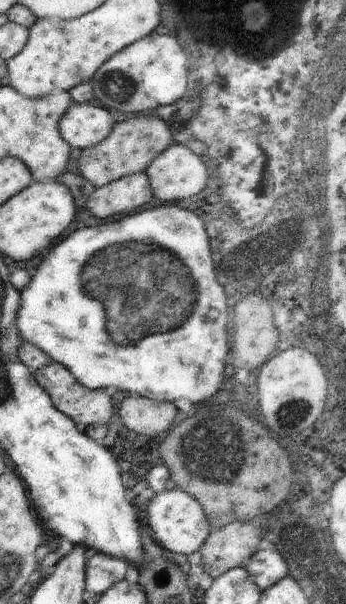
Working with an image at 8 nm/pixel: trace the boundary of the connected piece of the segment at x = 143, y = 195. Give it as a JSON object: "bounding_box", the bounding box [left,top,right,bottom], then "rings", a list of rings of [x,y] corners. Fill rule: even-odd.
{"bounding_box":[88,172,153,219],"rings":[[[146,172],[124,176],[96,188],[88,199],[88,211],[100,219],[118,218],[136,212],[153,197]]]}

